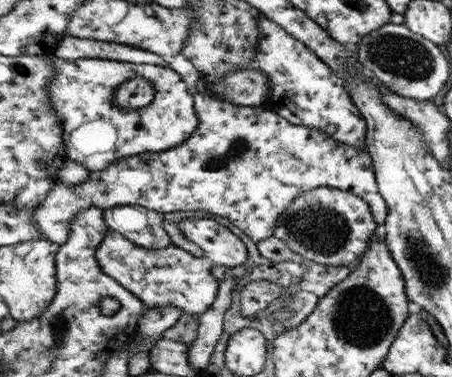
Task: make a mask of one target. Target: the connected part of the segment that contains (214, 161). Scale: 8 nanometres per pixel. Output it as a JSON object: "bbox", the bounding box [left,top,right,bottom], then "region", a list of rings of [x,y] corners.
{"bbox":[35,93,387,245],"region":[[[200,93],[194,94],[194,101],[200,127],[184,145],[178,145],[170,151],[146,152],[118,160],[111,168],[92,173],[92,177],[82,185],[64,185],[61,181],[54,185],[53,192],[44,205],[35,211],[35,224],[43,231],[41,239],[64,245],[70,239],[72,222],[77,215],[92,207],[110,209],[119,205],[143,205],[162,213],[204,211],[221,215],[229,219],[232,225],[242,229],[257,245],[274,235],[280,217],[297,197],[311,189],[323,187],[358,194],[371,206],[375,221],[380,226],[385,223],[387,202],[379,192],[371,155],[364,149],[334,141],[318,129],[295,125],[274,111],[260,106],[236,106]]]}

